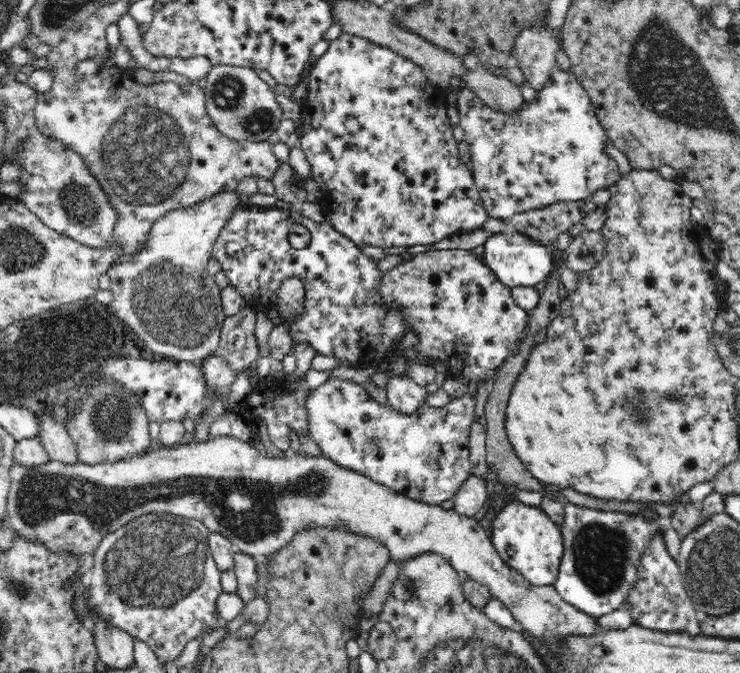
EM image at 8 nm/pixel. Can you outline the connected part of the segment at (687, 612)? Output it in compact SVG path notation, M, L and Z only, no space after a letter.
M658 530L644 550L639 563L638 580L626 600L626 608L630 609L634 623L644 628L664 630L664 632L686 632L696 636L700 634L700 622L696 618L696 609L688 596L678 564L670 557L664 543L663 531Z

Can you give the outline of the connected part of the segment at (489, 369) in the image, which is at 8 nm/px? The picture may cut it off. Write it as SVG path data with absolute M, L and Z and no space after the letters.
M447 249L429 250L414 254L407 262L401 262L383 273L381 296L385 304L395 310L401 310L408 326L418 337L415 350L424 357L432 358L445 364L447 374L453 377L464 377L468 382L485 378L488 390L499 369L522 344L521 338L526 334L528 312L512 299L511 288L502 285L494 271L472 250Z

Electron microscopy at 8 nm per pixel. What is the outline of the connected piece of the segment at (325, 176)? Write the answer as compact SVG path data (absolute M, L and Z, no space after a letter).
M342 33L338 38L329 42L326 52L313 60L312 65L307 71L308 95L302 101L302 134L299 138L301 149L306 153L306 158L311 166L311 176L317 182L322 193L321 205L328 215L330 224L349 238L355 245L378 246L390 248L392 246L416 246L416 244L436 244L444 238L469 233L482 229L484 222L488 218L486 209L475 184L472 171L464 164L458 155L458 143L452 136L452 124L446 114L445 96L442 90L436 88L428 81L428 77L417 64L410 59L390 50L386 46L378 46L360 38L356 34Z

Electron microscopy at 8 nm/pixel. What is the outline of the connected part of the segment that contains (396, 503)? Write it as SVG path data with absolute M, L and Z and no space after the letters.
M224 436L203 443L188 439L176 446L151 449L113 463L89 465L49 460L33 467L15 464L9 473L11 480L6 504L9 528L25 540L37 540L54 554L69 552L80 557L92 556L106 534L150 513L170 513L200 521L210 532L225 536L233 544L234 552L255 558L274 554L286 546L299 530L345 526L350 533L382 541L395 562L403 563L429 552L442 555L463 578L474 579L489 588L492 596L510 609L522 630L529 632L540 644L546 644L550 650L556 650L568 634L590 636L600 632L596 623L598 618L563 601L553 585L533 585L522 573L502 561L491 537L476 522L476 517L465 517L453 508L444 509L441 505L408 498L368 476L336 464L322 454L314 457L289 451L283 458L269 458L250 443Z

